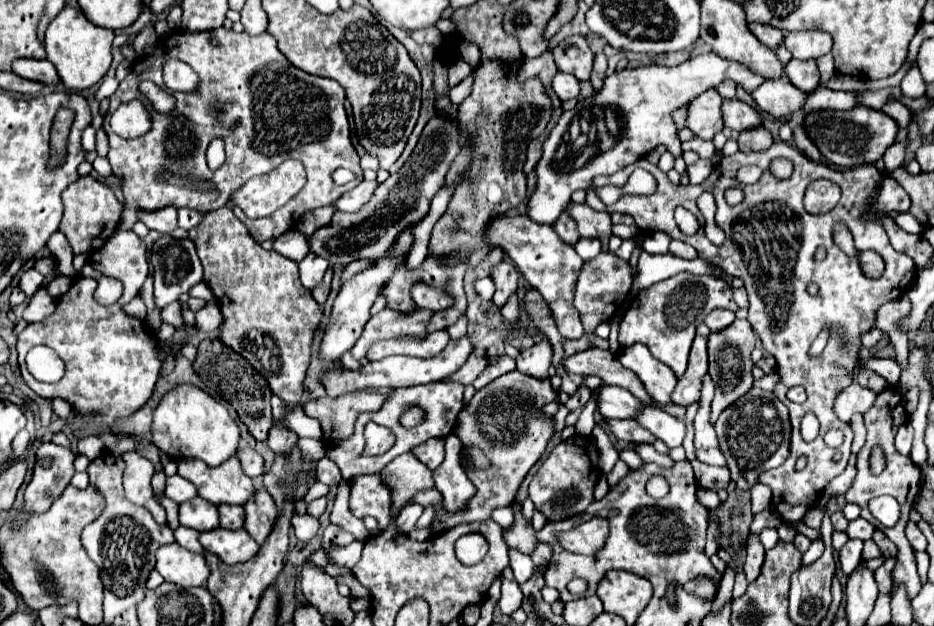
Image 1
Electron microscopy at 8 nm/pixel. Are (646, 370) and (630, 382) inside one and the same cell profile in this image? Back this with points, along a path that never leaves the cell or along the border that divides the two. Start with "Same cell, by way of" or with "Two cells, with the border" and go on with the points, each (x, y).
Two cells, with the border (616, 354), (619, 362), (625, 368), (632, 370), (640, 378), (644, 389), (657, 402), (666, 405), (666, 403), (672, 401)

